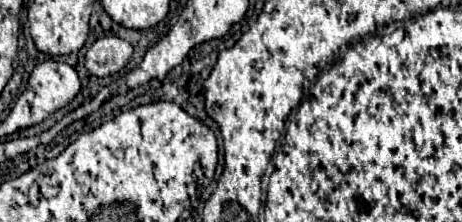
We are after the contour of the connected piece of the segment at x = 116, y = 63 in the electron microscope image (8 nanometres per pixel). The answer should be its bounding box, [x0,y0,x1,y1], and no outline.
[84,36,132,76]

